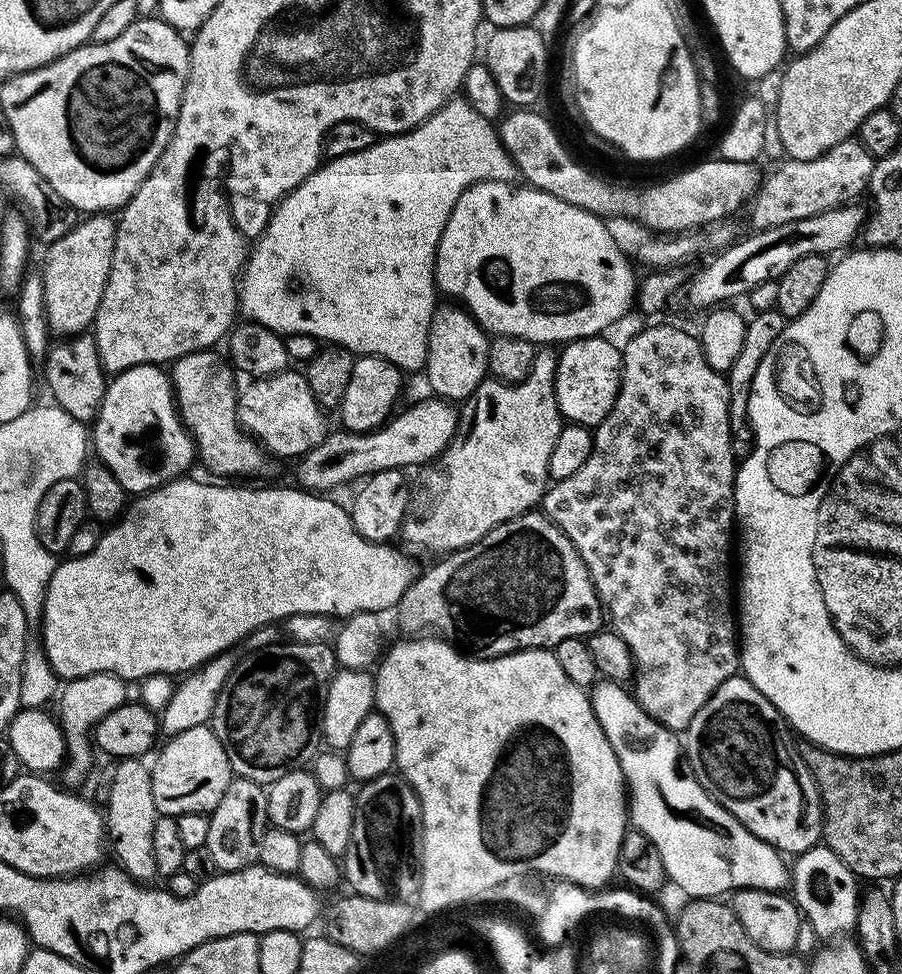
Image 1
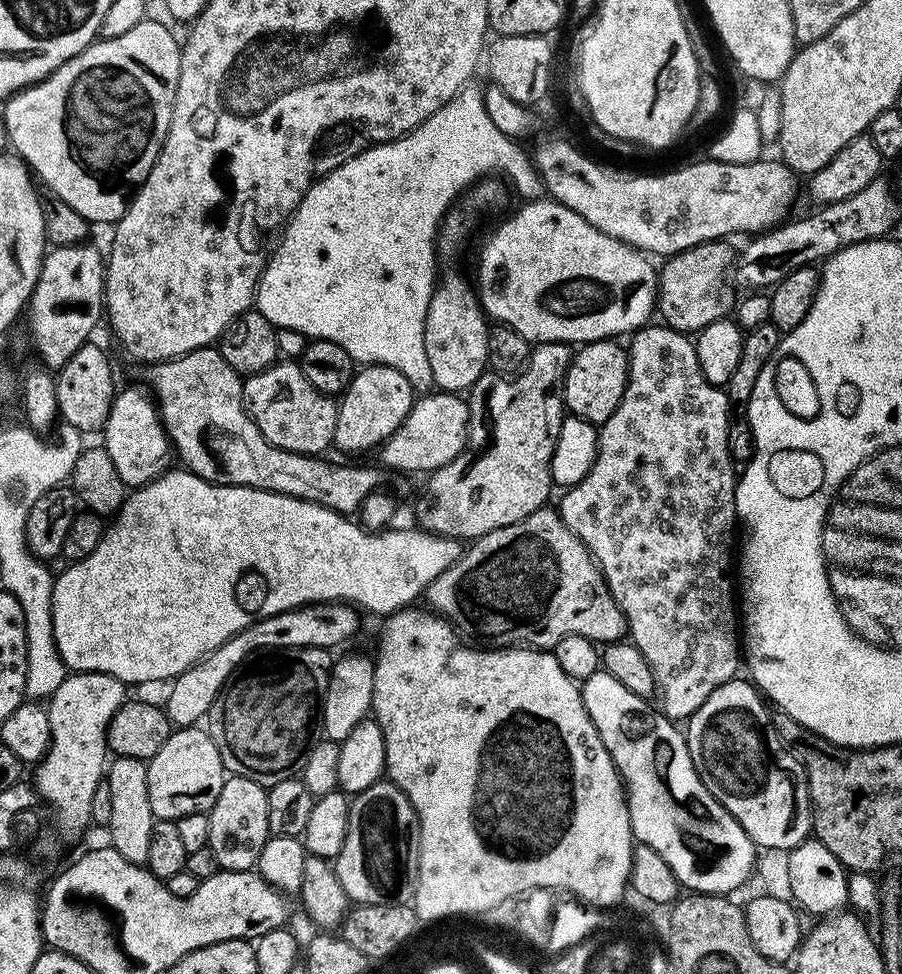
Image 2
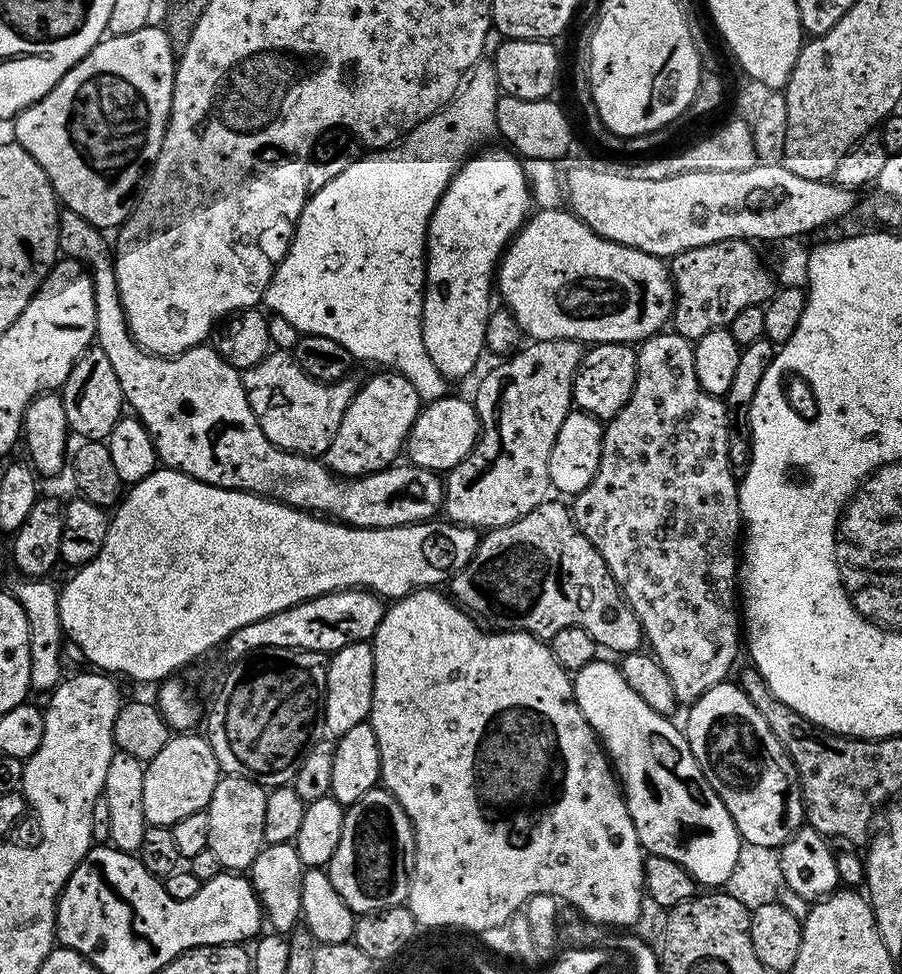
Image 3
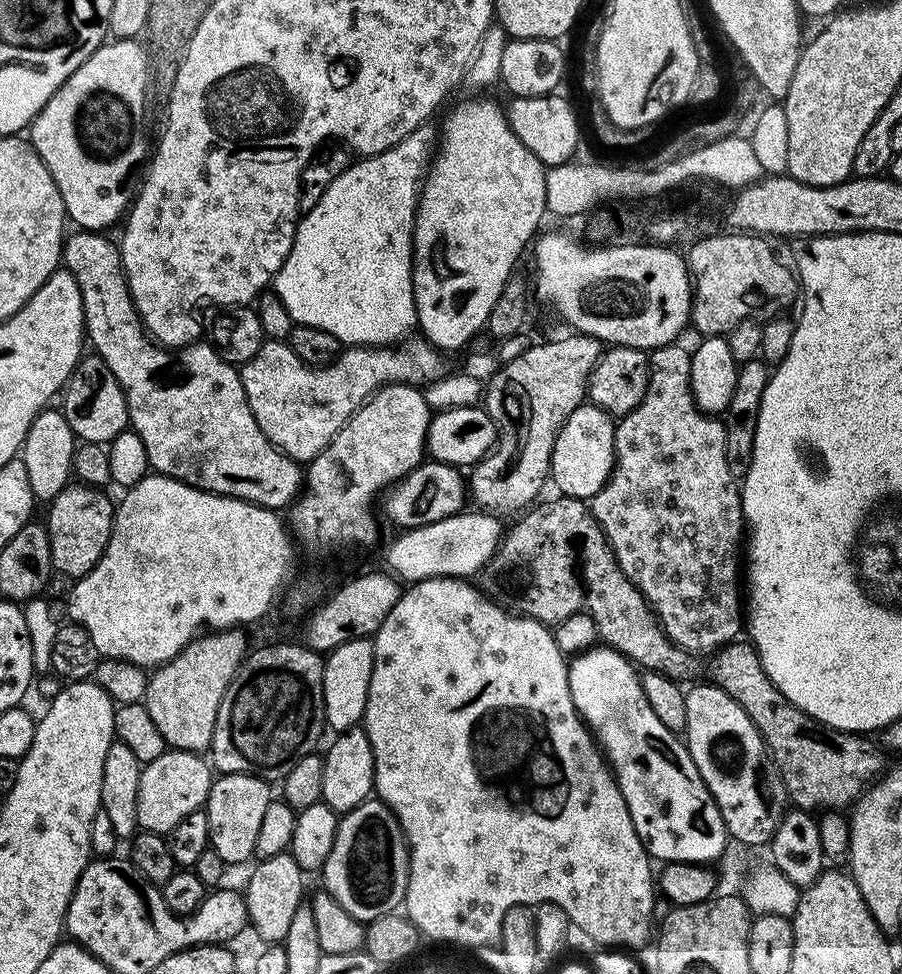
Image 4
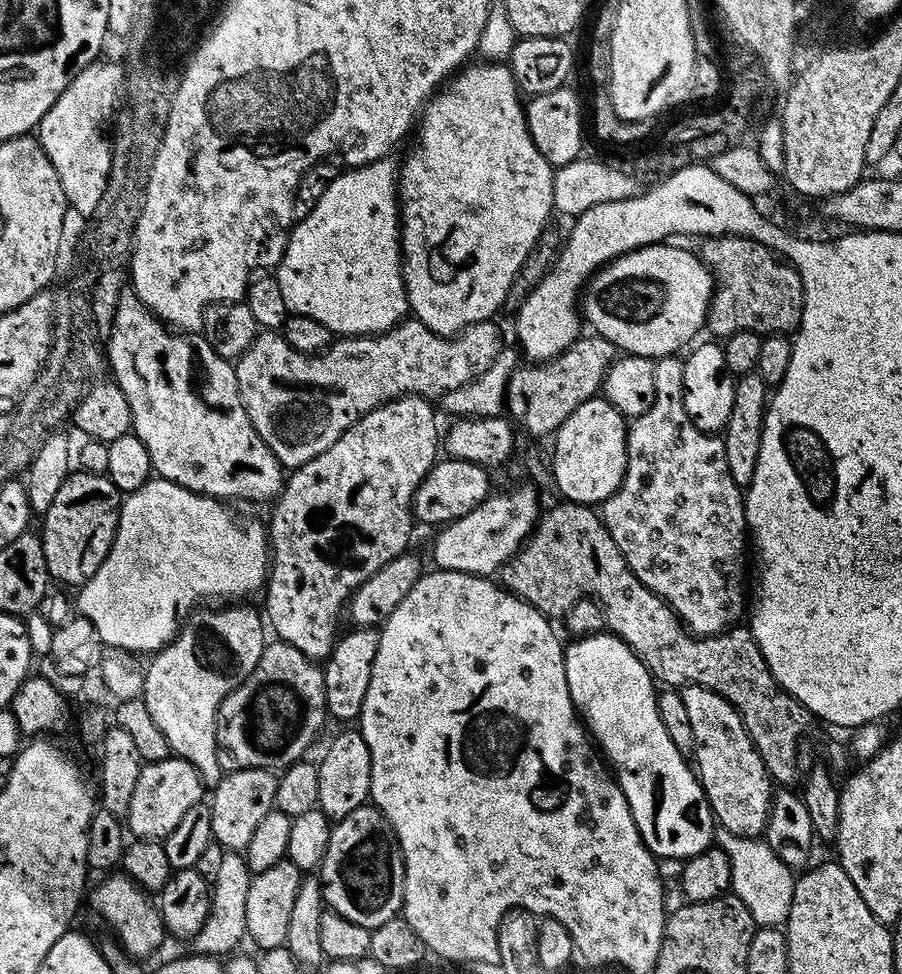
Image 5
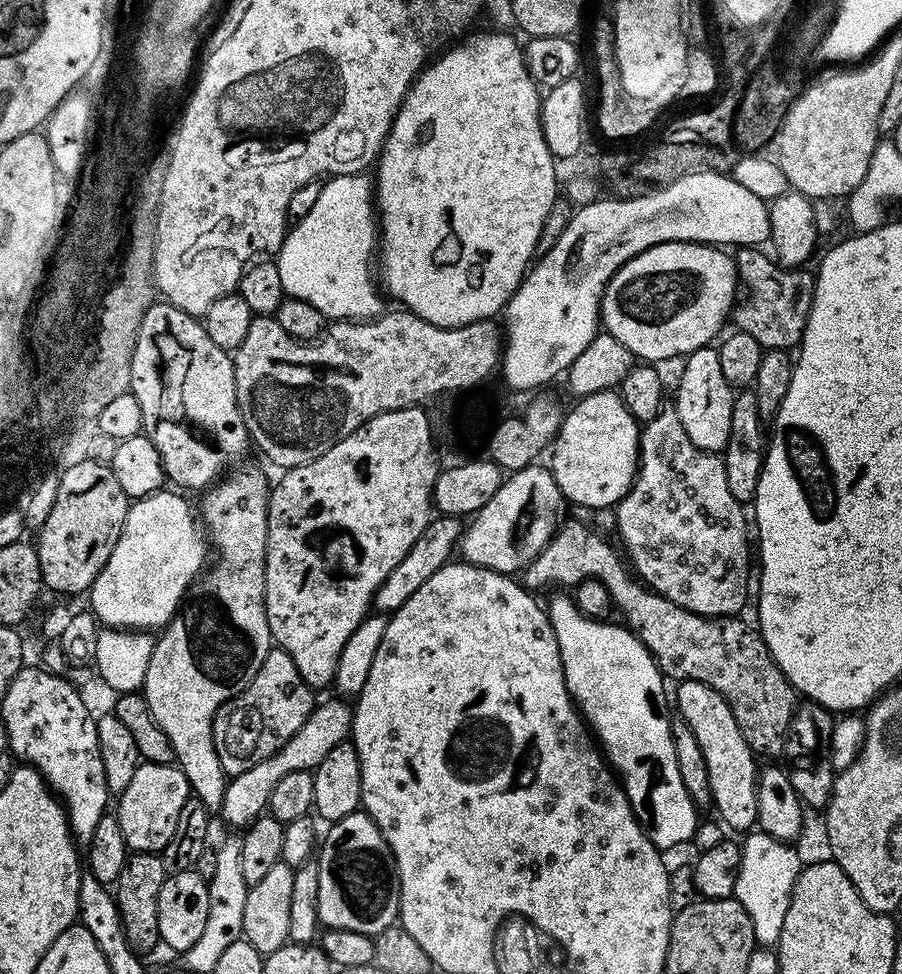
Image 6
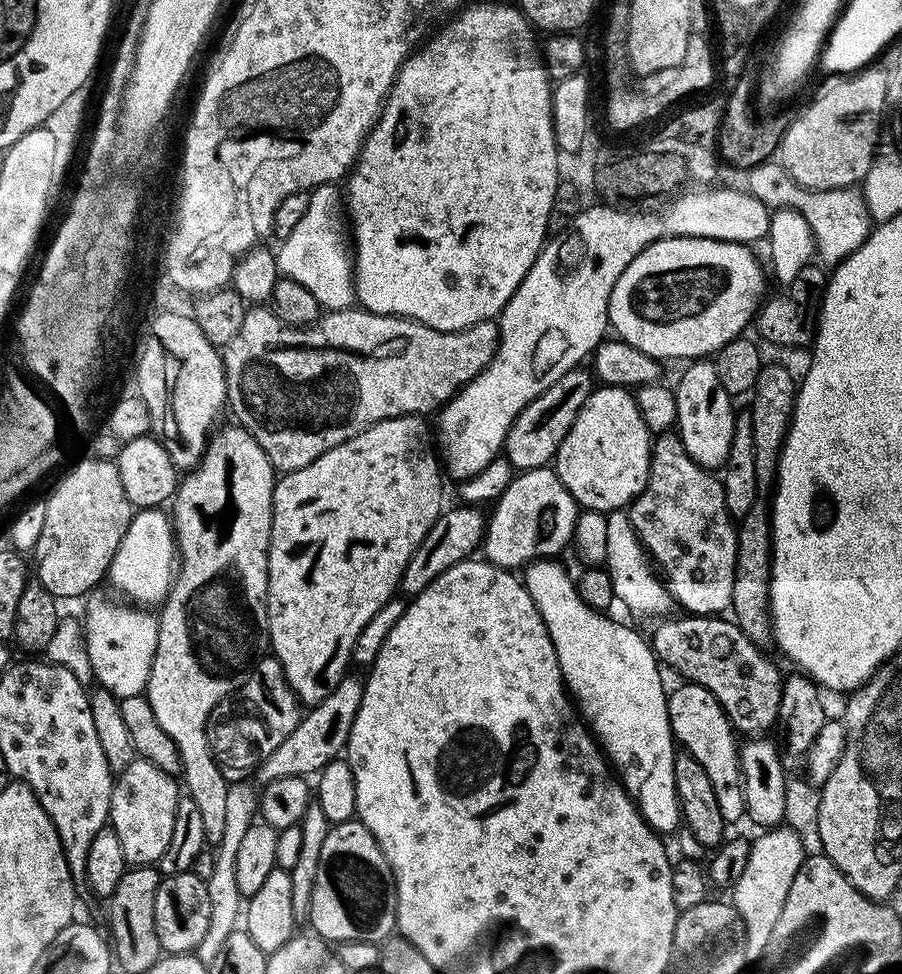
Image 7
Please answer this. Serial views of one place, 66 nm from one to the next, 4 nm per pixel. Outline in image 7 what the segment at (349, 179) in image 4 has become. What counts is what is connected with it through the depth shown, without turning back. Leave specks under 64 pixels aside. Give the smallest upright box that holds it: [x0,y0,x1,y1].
[276,184,354,310]

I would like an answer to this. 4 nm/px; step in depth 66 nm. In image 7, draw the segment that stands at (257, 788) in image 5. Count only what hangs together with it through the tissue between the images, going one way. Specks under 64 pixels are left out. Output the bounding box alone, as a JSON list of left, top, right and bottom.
[254,674,364,785]

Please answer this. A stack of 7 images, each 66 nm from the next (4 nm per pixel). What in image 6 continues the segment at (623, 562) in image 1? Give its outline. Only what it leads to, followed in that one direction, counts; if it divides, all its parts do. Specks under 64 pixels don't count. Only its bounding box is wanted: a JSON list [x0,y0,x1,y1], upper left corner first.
[615,407,750,616]

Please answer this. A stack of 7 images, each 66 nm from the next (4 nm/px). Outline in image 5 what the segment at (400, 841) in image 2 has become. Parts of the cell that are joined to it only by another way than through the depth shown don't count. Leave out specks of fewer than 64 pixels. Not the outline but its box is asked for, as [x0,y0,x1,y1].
[318,803,404,928]

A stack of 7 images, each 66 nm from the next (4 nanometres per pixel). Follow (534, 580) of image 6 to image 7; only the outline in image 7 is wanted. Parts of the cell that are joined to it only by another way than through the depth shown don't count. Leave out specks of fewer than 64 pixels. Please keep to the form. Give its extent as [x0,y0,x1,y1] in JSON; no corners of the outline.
[650,614,784,738]

